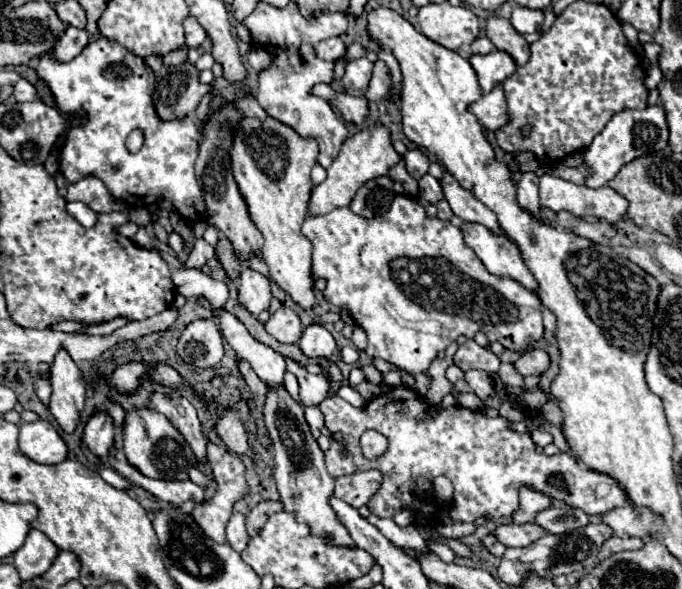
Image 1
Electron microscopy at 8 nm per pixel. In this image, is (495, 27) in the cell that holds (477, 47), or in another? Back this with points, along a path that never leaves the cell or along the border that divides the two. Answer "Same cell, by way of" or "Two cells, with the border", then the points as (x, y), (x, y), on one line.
Two cells, with the border (483, 32), (485, 36), (488, 37), (488, 39), (490, 39), (490, 41), (494, 44), (495, 49)

